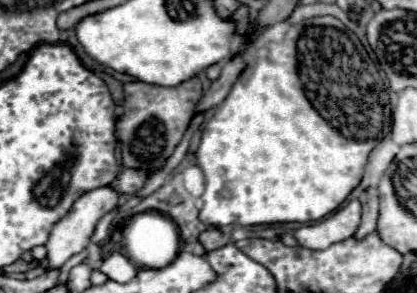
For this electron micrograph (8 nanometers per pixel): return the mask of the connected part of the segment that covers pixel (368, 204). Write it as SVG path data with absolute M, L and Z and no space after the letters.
M376 188L364 190L360 196L360 202L362 202L362 224L354 234L356 240L362 240L376 230L376 220L378 220L378 192L376 192Z

